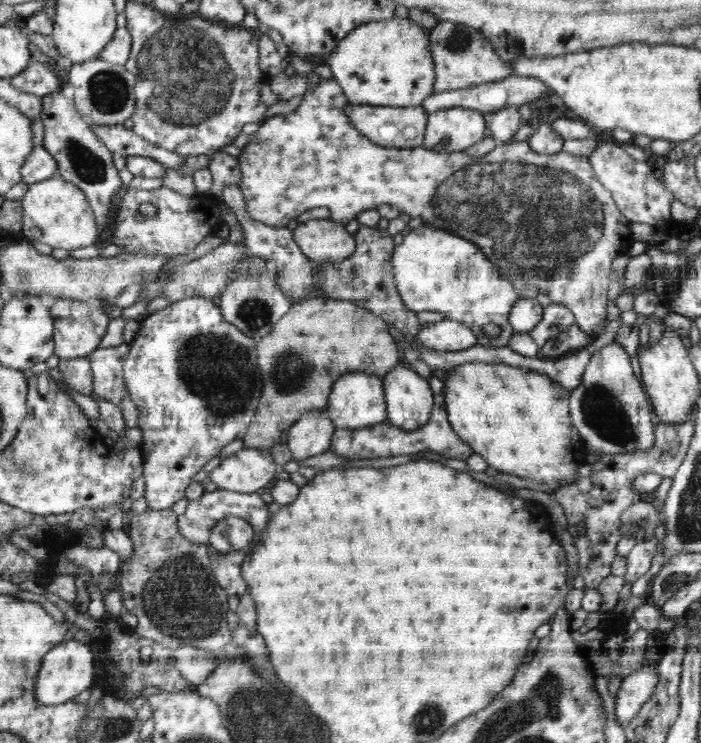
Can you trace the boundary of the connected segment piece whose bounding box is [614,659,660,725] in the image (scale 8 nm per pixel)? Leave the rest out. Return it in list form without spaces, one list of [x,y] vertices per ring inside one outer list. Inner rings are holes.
[[[648,660],[642,662],[643,668],[622,681],[616,696],[614,712],[620,725],[628,723],[639,714],[640,708],[653,696],[658,686],[658,662],[651,665]]]

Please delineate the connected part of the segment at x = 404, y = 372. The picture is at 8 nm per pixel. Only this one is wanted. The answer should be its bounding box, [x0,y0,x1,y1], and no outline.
[382,363,434,431]

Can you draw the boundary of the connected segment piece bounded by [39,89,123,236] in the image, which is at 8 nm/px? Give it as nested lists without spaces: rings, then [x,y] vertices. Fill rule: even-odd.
[[[61,89],[41,99],[39,121],[44,127],[43,147],[55,158],[58,165],[57,175],[84,191],[101,236],[106,228],[110,228],[108,220],[111,202],[123,185],[119,171],[112,162],[113,152],[94,134],[88,125],[89,119],[76,110],[75,101],[64,96]]]

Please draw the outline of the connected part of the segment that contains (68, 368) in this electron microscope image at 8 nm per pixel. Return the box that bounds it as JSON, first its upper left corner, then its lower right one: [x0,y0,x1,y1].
[57,357,94,396]

